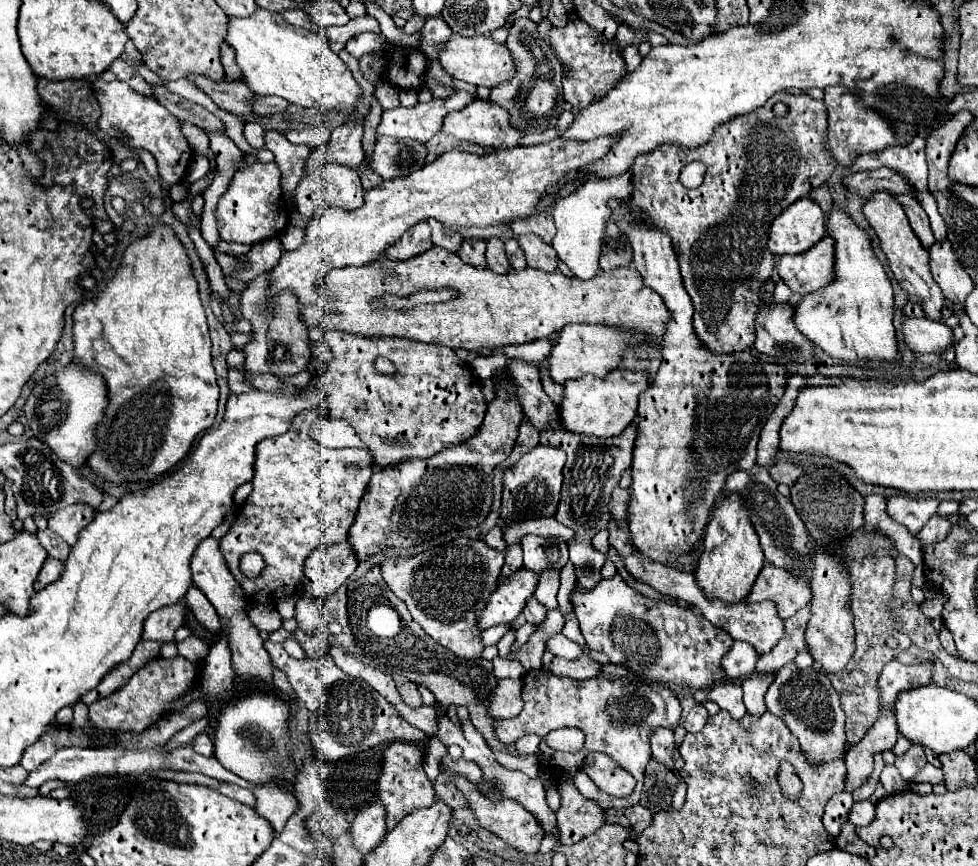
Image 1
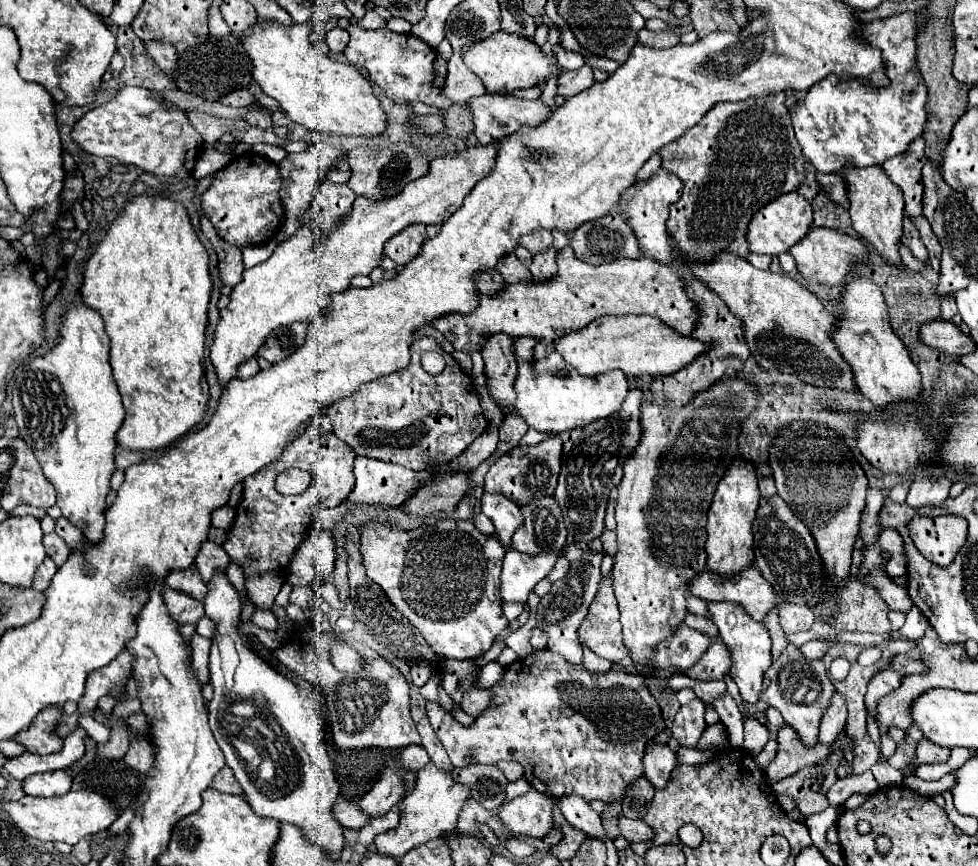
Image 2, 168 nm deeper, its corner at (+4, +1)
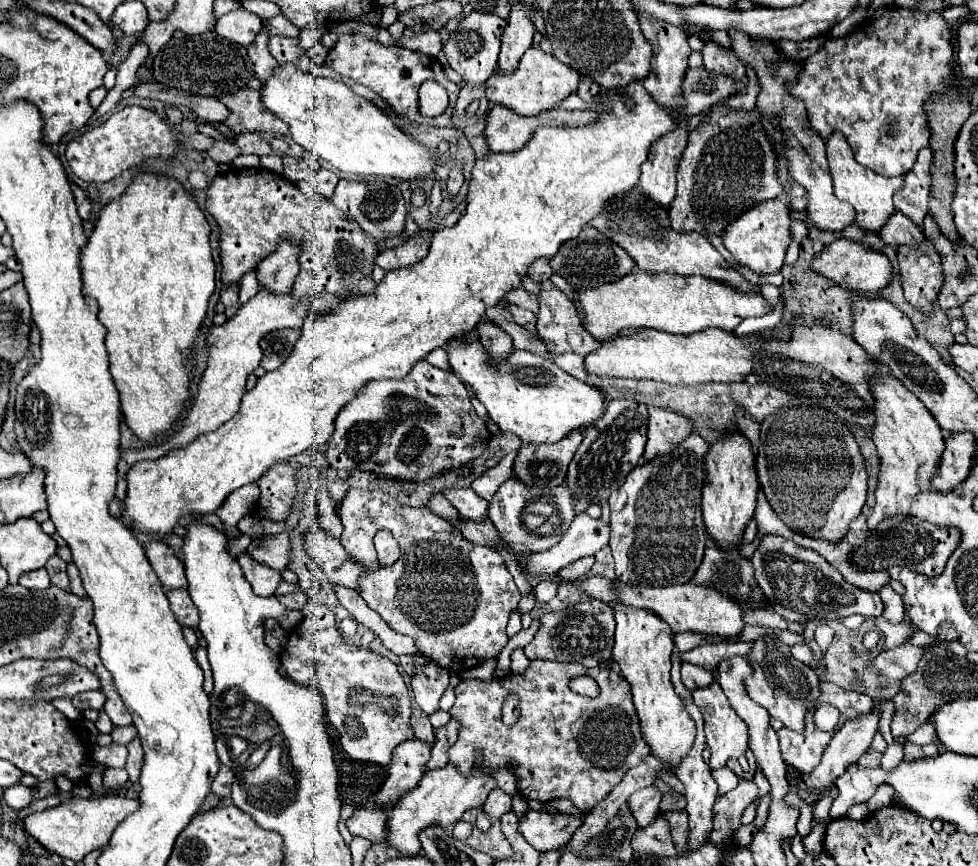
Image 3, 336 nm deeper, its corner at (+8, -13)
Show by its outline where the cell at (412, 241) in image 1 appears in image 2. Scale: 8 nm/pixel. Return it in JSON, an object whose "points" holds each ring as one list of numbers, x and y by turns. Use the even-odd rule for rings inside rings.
{"points":[[409,225,407,229,403,229,395,237,391,237,391,241,387,241,385,255,389,259,393,259,397,263,397,267,401,267,419,253,425,239,427,239,425,225]]}

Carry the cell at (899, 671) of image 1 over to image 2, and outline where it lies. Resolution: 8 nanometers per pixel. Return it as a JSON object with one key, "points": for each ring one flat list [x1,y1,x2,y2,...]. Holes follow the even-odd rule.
{"points":[[885,669,881,671,879,675,875,675,867,687,867,695,865,695,865,707,867,707,867,713,871,717,875,717,875,709,877,709,877,703,881,697,885,697,887,693,895,691,897,687,901,685,901,675,893,669]]}

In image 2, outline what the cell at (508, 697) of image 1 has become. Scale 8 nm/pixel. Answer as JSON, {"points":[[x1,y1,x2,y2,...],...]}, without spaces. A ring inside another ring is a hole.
{"points":[[479,689,479,691,469,691,469,693,463,695,461,709,463,709,467,715,477,717,477,715,481,713,481,707,489,703,487,699,489,699,489,695,487,695,483,689]]}

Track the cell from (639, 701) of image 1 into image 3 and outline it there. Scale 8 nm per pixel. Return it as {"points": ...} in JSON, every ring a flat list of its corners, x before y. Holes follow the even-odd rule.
{"points":[[531,661,525,673,511,673,505,679,463,679,455,687,455,703,449,713,463,725,459,739,449,749,449,765,453,765,461,775,473,775,473,771,493,775,495,771,505,769,517,779,517,789,525,799,549,803,553,799,565,797,585,813,589,813,599,801,603,801,609,791,623,779,623,775,651,753,651,747,645,743,639,727,629,683,613,669,587,669,575,661],[577,675,593,677,599,685,599,697,589,699,573,693,569,689,569,679],[507,695,519,697,519,719,511,727,505,727,505,723,501,721,501,709],[475,755,479,755,481,761,475,761]]}

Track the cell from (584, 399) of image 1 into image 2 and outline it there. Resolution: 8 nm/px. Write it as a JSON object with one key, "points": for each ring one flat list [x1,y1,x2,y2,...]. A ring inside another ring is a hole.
{"points":[[553,351,545,359,535,361,519,361,519,375,513,385,517,399,513,403,513,411,527,421,529,427,543,433,563,433,575,427,589,425,593,419,607,417,619,411,623,399,629,391,629,381,621,371,599,373,595,377,579,375,571,365,563,361,563,357]]}

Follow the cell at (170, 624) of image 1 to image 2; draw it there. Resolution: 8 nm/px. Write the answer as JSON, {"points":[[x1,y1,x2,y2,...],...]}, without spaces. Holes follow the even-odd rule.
{"points":[[165,587,163,591,163,599,165,599,165,605,167,609,171,611,171,617,185,625,185,623,197,623,201,617,203,617,203,603,197,601,195,597,183,593,183,591,177,591,177,589,171,589,171,587]]}

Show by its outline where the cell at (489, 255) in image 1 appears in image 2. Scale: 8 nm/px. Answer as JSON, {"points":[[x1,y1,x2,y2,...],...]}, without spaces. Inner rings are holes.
{"points":[[515,255,503,257,497,263,497,271,503,275,505,283,533,283,529,269]]}

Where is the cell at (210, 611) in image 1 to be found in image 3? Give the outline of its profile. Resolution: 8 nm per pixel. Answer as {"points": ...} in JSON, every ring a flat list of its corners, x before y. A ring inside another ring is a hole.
{"points":[[147,543,145,549,163,589,173,591,173,589,187,589,187,579,185,579,185,567,181,561,173,557,171,547,163,543]]}

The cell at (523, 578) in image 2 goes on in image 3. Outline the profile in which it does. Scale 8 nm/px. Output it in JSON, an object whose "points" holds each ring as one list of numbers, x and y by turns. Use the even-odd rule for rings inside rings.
{"points":[[583,513,573,519,571,527,553,549,529,555,523,569,533,579,555,575,555,571,563,569,565,565,581,557,595,555,607,543,609,543,609,525,603,523,601,519,591,519,589,515]]}

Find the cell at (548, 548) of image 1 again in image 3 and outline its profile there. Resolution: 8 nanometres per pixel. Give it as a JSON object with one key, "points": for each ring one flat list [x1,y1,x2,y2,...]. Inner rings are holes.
{"points":[[515,477,505,481,489,503,489,519,495,523,503,543,515,555,531,555,551,549,575,517,571,493,565,485,545,487,545,489,525,489]]}

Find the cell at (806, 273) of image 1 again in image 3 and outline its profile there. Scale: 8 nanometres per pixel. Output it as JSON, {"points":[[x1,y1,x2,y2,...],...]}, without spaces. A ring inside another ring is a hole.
{"points":[[835,239,833,243,825,245,819,253,815,253,811,261,811,269,827,279,833,279,839,287,859,291,859,293,875,293,891,281,889,259,871,247,865,247,849,239]]}

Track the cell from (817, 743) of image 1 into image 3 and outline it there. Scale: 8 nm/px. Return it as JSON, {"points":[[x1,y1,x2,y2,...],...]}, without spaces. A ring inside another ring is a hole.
{"points":[[759,639,755,641,753,651,747,655,751,659,751,665,755,667,755,675,747,679,747,695,765,707,771,717,781,719,781,723,795,731,803,733,805,731,805,715,809,707,815,707,815,703,821,697,819,689,819,677,815,669,803,665,791,655,791,649,779,641,771,639]]}

